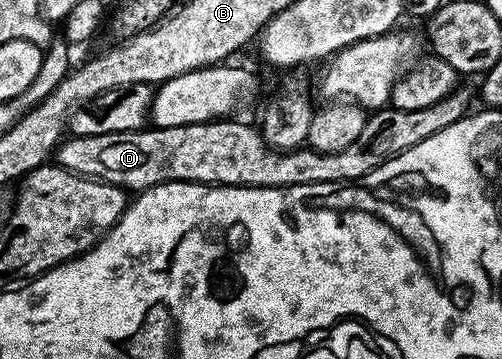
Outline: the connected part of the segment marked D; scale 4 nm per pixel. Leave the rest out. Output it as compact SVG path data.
M458 86L446 94L435 106L427 106L424 110L399 110L386 106L374 111L363 126L363 134L347 146L347 150L339 150L335 154L316 152L315 149L302 146L291 152L279 152L269 147L256 127L253 128L241 118L211 120L207 124L191 126L171 126L158 128L146 126L136 132L120 132L119 134L99 134L98 136L70 135L62 139L55 152L56 163L74 172L76 176L90 176L93 180L102 180L126 190L144 190L154 188L156 184L166 184L172 180L182 180L192 184L227 184L239 188L290 188L296 184L318 184L319 182L339 182L344 184L363 178L371 170L384 164L391 156L407 150L423 138L431 138L431 134L439 134L439 130L451 126L451 122L459 122L470 111L469 103L475 100L475 92L464 86Z

